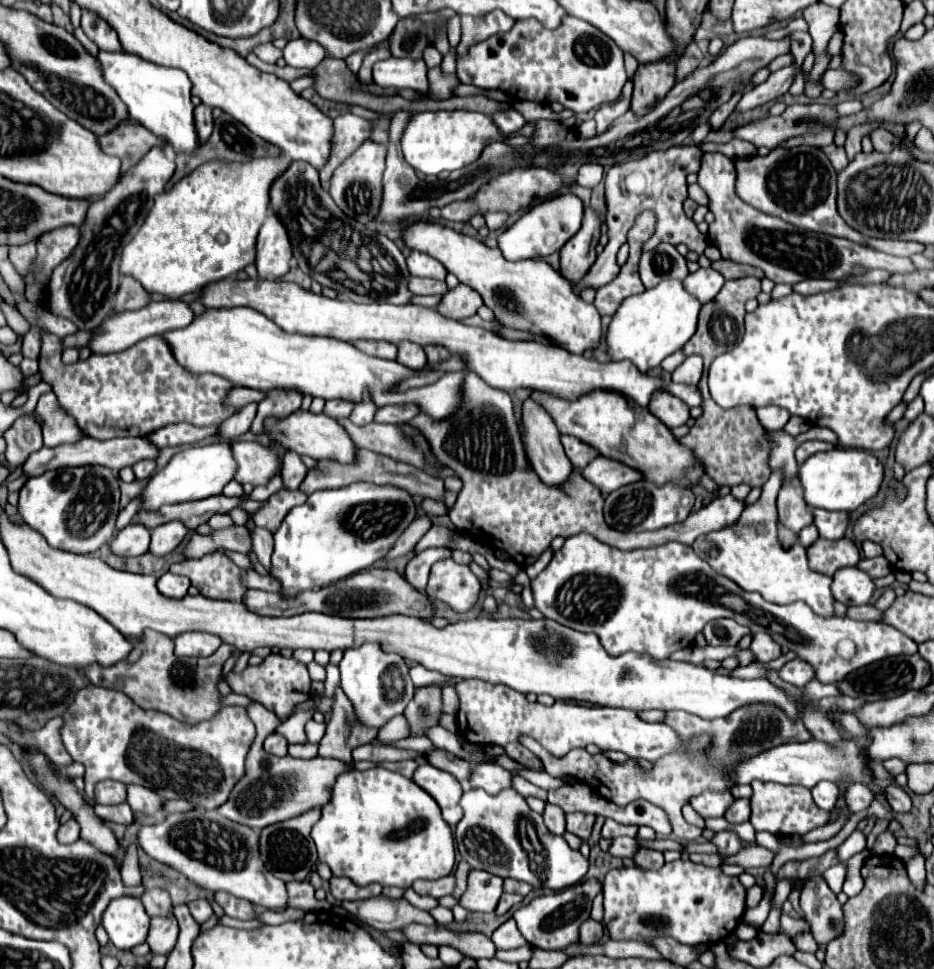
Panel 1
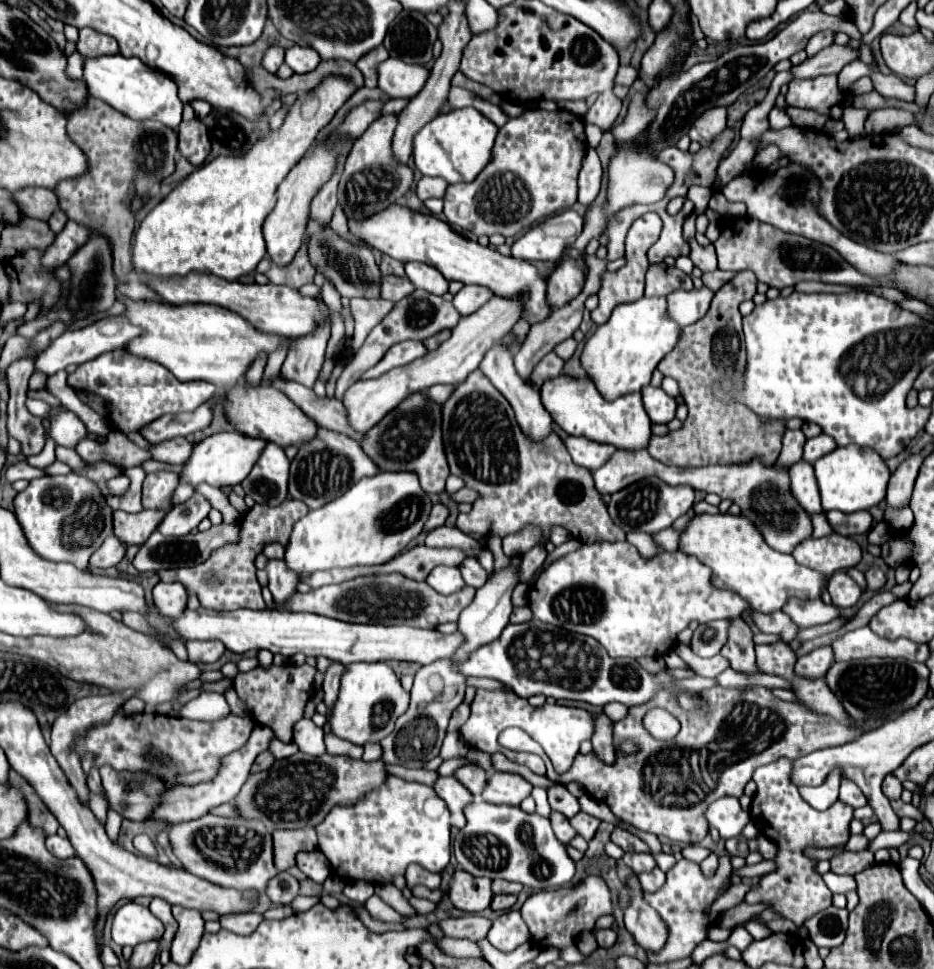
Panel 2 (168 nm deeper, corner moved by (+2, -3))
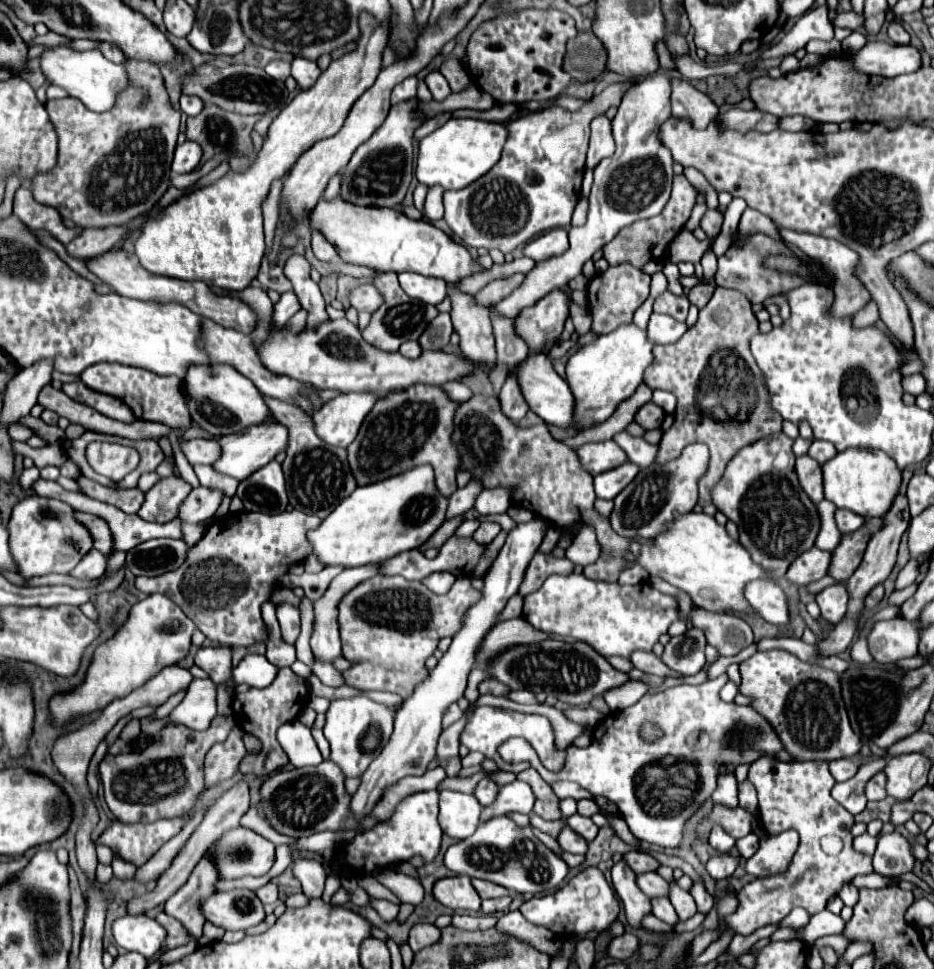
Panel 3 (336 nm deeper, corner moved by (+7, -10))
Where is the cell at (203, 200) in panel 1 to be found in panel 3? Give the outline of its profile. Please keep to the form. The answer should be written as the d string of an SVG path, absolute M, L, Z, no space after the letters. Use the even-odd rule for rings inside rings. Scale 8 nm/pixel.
M362 14L362 38L358 40L358 48L340 60L334 60L328 70L320 74L314 86L302 90L274 118L260 152L246 170L228 170L214 184L172 202L162 210L162 214L146 222L134 242L142 268L160 276L202 280L208 286L224 290L244 290L256 278L264 256L262 204L268 198L272 182L290 170L290 166L298 160L298 154L306 152L318 140L330 138L342 128L352 104L372 86L380 72L386 30L390 30L388 24L374 26L374 22Z

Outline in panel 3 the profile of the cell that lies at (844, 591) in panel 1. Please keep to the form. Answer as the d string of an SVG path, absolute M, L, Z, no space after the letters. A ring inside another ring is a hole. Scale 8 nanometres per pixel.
M834 584L816 594L816 602L822 610L822 618L828 622L840 622L848 610L848 590L844 584Z

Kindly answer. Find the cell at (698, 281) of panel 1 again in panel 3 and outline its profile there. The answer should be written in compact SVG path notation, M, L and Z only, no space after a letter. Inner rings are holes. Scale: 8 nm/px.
M652 314L648 322L648 334L650 340L656 344L672 344L676 342L684 332L688 330L686 322L680 322L668 314Z

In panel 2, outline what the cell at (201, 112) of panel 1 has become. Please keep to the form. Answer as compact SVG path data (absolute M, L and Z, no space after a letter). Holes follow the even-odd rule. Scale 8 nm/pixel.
M201 119L183 121L177 127L177 133L179 133L179 153L195 167L203 165L211 151L211 141L203 121Z

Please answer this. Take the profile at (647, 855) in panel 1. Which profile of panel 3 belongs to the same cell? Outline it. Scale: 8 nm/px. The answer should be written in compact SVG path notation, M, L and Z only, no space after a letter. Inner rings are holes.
M660 896L660 898L650 898L650 902L652 902L652 914L654 914L656 918L660 918L660 920L664 920L664 922L668 922L668 924L676 924L676 922L678 922L678 916L676 916L676 912L674 912L674 906L670 904L668 898L664 898L664 896Z

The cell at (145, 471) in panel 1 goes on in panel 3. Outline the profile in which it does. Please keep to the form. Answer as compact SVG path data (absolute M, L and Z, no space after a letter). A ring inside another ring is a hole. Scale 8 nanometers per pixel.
M176 476L160 478L146 492L146 498L142 508L138 510L138 516L146 522L158 522L158 524L170 522L178 514L178 502L182 502L182 498L186 498L190 490L192 490L190 484Z

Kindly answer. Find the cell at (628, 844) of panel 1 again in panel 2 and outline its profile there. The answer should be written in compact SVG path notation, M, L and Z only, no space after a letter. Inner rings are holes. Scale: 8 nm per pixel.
M625 853L623 861L629 869L633 869L635 875L639 875L643 871L653 871L657 867L653 855L649 855L649 853Z

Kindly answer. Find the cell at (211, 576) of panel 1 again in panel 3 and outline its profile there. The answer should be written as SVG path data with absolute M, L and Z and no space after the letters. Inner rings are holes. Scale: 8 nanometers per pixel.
M288 510L274 516L260 512L228 512L226 516L216 518L202 540L190 548L186 566L156 578L138 576L136 588L146 594L162 592L170 596L212 642L250 646L250 638L262 634L262 602L270 598L272 588L278 578L286 574L290 562L306 560L310 554L306 530L318 526L318 522L322 520L300 510Z

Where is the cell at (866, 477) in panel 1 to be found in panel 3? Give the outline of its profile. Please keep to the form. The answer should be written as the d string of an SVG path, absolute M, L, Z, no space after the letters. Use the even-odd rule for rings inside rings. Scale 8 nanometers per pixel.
M848 448L844 452L838 452L822 466L822 476L824 498L836 508L850 510L864 518L886 514L886 508L890 508L890 502L894 500L894 494L898 494L898 486L902 482L900 468L894 466L894 462L890 462L886 454L878 450L870 452L866 448Z

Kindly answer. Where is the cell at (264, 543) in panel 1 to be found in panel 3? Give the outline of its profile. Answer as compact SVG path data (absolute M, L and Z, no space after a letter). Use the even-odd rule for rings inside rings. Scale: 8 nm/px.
M280 602L276 606L276 614L278 614L280 628L282 628L282 636L290 638L290 644L294 644L298 634L300 634L300 612L298 612L298 608L290 602Z

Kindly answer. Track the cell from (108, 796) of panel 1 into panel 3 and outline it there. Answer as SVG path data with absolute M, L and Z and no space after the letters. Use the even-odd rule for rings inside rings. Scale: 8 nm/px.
M216 716L210 730L196 732L182 724L164 726L156 736L162 738L162 746L150 746L140 754L106 756L100 762L100 778L104 788L104 800L116 820L156 822L162 818L176 818L186 814L194 802L202 796L202 762L210 746L224 742L232 730L232 716Z

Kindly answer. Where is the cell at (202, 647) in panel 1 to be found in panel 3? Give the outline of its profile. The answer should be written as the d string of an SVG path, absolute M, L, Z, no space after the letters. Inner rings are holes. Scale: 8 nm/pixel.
M224 644L200 646L194 656L194 664L200 666L204 672L208 672L208 676L212 678L214 684L222 684L232 674L230 646L224 646Z

